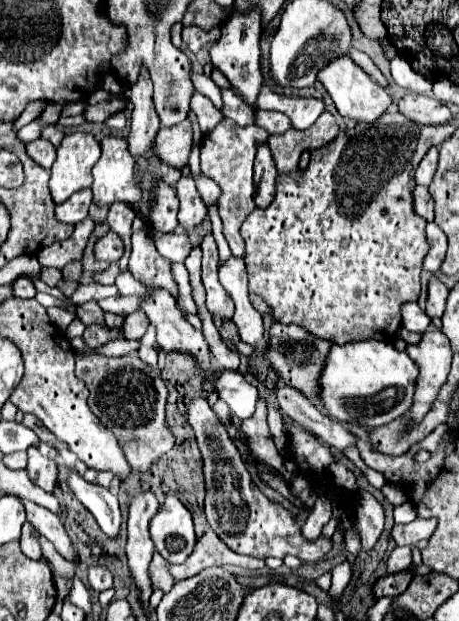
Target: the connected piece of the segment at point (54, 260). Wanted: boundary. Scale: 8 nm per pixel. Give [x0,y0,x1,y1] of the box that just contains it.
[38,217,92,269]

